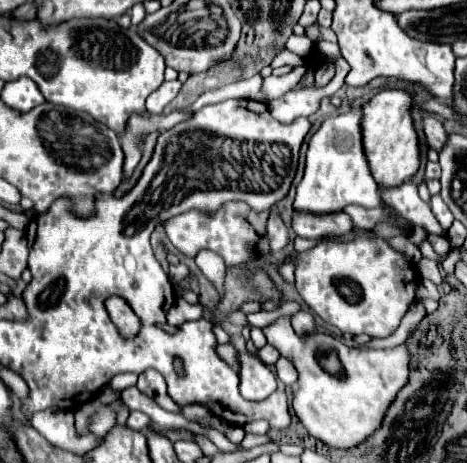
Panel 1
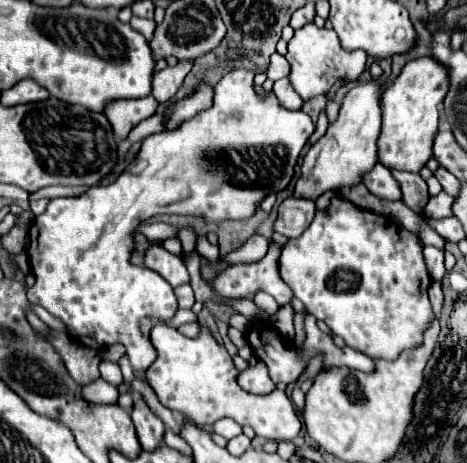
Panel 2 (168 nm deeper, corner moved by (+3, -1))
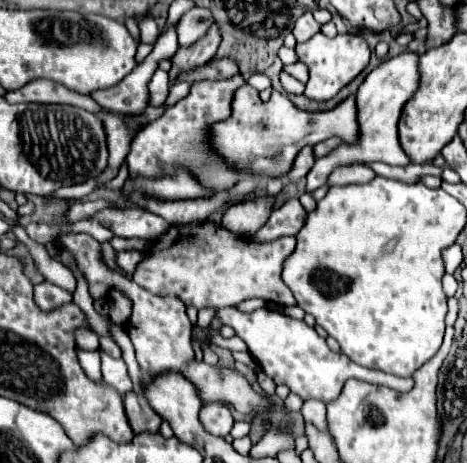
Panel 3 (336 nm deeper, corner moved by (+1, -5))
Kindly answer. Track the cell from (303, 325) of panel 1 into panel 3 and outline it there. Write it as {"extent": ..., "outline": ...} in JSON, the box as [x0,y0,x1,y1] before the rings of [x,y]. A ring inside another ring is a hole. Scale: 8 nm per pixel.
{"extent":[301,399,327,432],"outline":[[[314,399],[305,401],[301,408],[301,414],[305,422],[312,423],[322,432],[327,432],[325,403]]]}

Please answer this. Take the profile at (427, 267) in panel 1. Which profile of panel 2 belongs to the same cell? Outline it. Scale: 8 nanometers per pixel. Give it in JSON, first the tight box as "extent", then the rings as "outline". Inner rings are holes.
{"extent":[424,247,446,281],"outline":[[[424,247],[424,263],[434,281],[442,281],[446,269],[444,269],[444,251],[436,247]]]}

